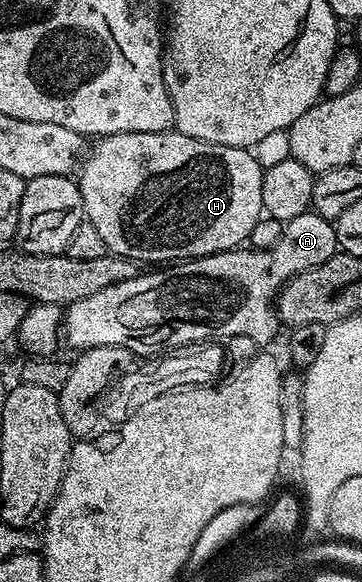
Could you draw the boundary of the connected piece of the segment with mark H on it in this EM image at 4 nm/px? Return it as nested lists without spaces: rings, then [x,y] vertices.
[[[167,131],[165,133],[121,133],[120,135],[108,135],[107,137],[97,138],[93,142],[94,154],[90,157],[90,185],[94,189],[98,189],[98,193],[89,194],[88,197],[88,220],[92,223],[92,227],[96,227],[100,231],[100,239],[104,239],[107,250],[115,257],[123,257],[129,261],[137,261],[145,263],[145,261],[182,261],[185,257],[206,257],[209,253],[222,253],[225,249],[231,251],[237,250],[243,244],[242,241],[254,228],[258,225],[258,220],[263,220],[264,214],[262,211],[262,174],[263,166],[258,166],[258,161],[253,157],[249,148],[241,149],[240,147],[228,147],[227,145],[217,145],[216,143],[204,143],[200,139],[192,139],[188,135],[177,131]]]

